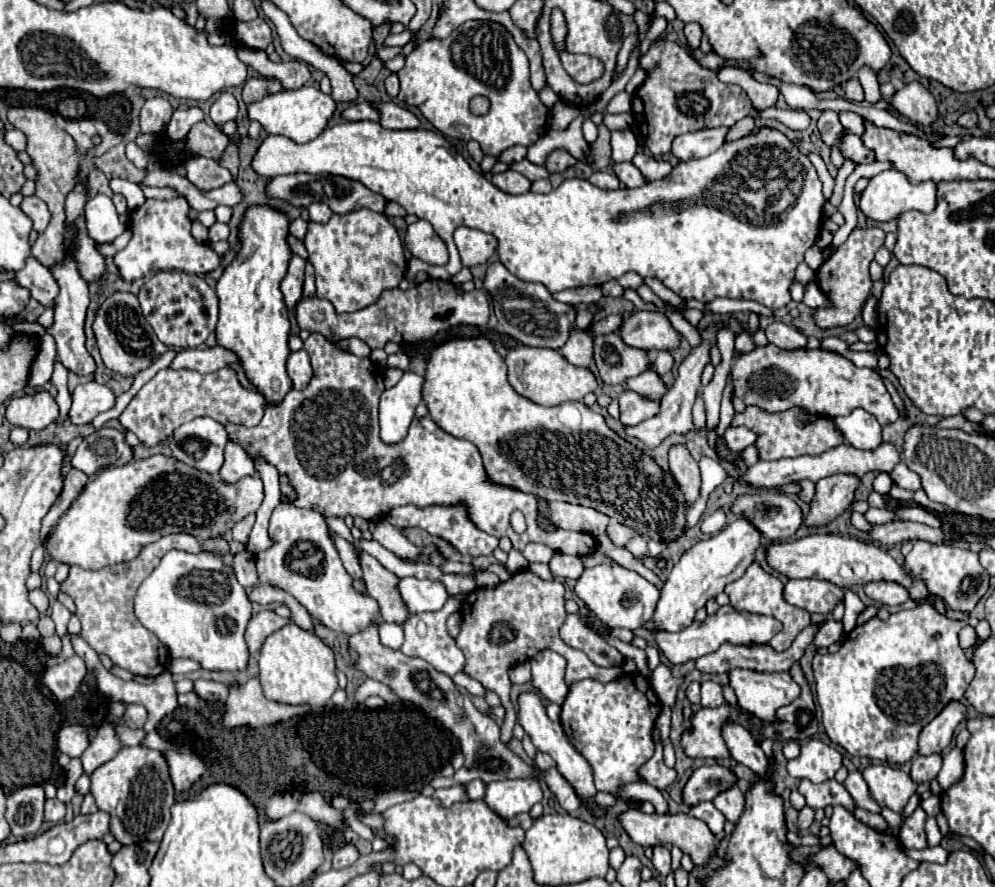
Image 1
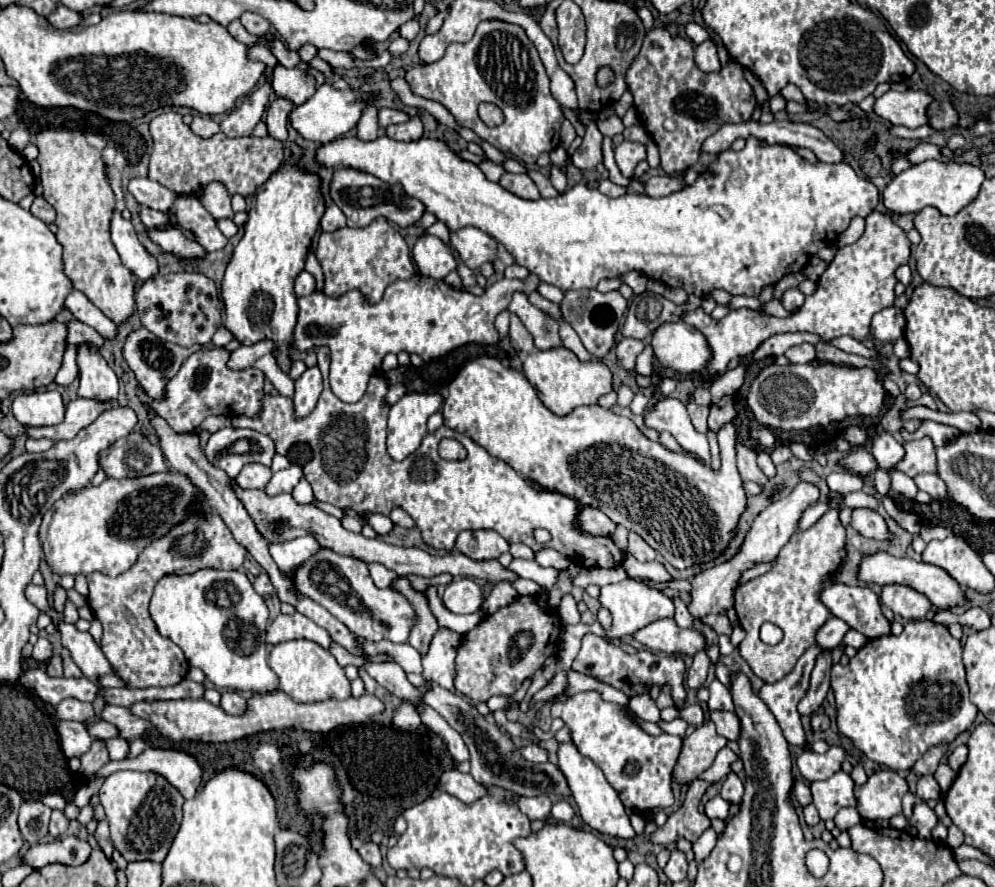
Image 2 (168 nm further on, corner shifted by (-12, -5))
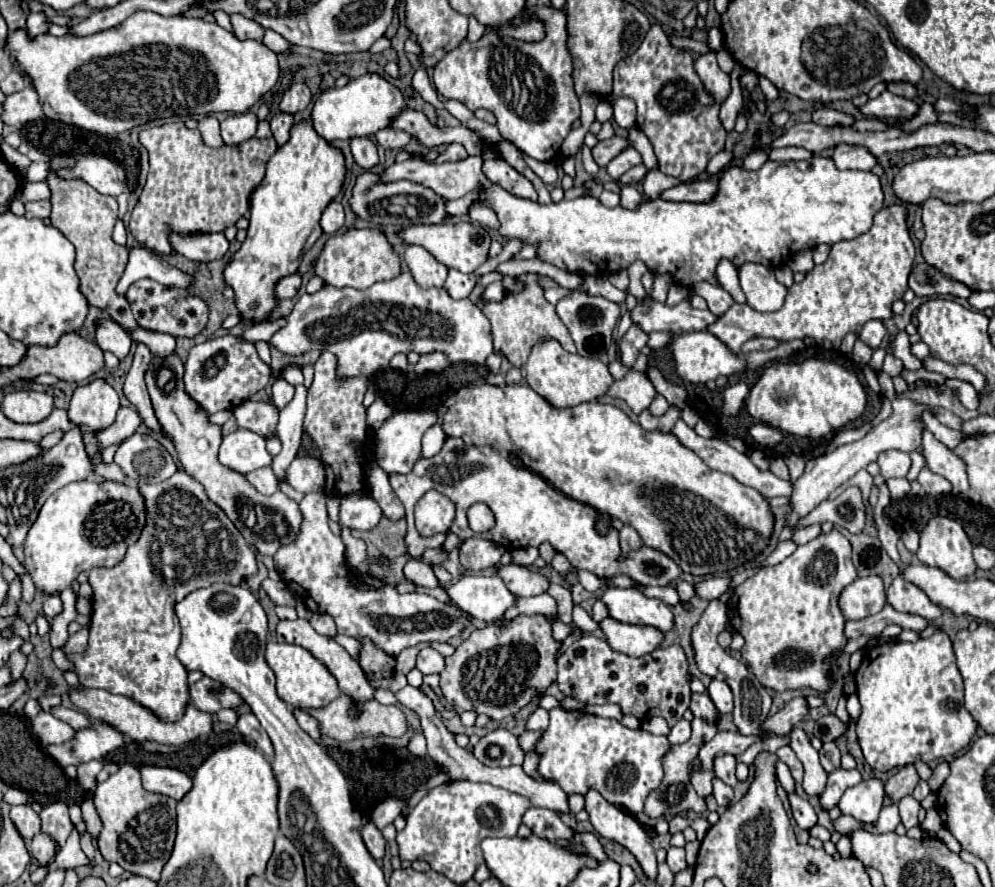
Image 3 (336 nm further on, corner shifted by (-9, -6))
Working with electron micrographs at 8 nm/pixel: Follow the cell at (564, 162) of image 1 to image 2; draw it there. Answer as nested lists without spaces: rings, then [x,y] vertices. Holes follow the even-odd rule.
[[[579,112],[579,120],[585,126],[585,136],[583,144],[573,152],[571,162],[579,170],[593,170],[601,162],[601,138],[603,134],[599,132],[593,116],[589,112]]]

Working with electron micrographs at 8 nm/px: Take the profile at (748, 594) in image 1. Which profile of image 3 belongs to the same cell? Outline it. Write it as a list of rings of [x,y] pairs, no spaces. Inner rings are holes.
[[[834,529],[828,535],[818,535],[816,539],[798,545],[796,551],[782,563],[768,565],[754,573],[752,577],[748,577],[738,587],[738,603],[734,591],[734,597],[728,601],[728,617],[732,617],[730,621],[736,621],[736,631],[746,639],[742,657],[748,661],[750,669],[756,673],[764,687],[770,687],[774,691],[814,689],[820,695],[832,689],[834,665],[842,649],[846,647],[844,635],[846,617],[838,607],[838,599],[840,593],[852,581],[856,581],[856,577],[858,575],[850,559],[850,541],[840,531]]]

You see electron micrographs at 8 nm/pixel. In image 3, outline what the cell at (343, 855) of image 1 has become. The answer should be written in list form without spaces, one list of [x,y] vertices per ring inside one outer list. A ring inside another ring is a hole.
[[[372,821],[364,823],[364,827],[362,827],[362,839],[364,839],[364,843],[366,843],[366,847],[368,847],[368,851],[370,851],[370,855],[374,859],[382,859],[384,857],[386,841],[384,841],[380,829]]]

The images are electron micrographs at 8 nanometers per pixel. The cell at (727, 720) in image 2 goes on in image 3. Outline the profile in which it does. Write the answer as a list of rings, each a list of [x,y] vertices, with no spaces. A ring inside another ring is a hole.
[[[692,693],[690,711],[694,713],[694,717],[704,717],[706,721],[712,721],[712,723],[716,723],[718,719],[718,711],[706,693]]]

